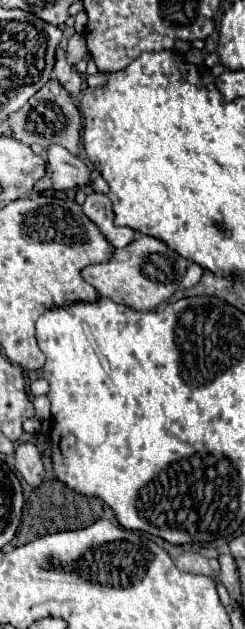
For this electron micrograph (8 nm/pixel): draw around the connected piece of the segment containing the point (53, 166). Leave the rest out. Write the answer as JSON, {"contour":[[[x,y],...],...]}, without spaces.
{"contour":[[[49,145],[47,161],[55,189],[71,189],[91,185],[91,169],[79,157],[71,155],[61,145]]]}

